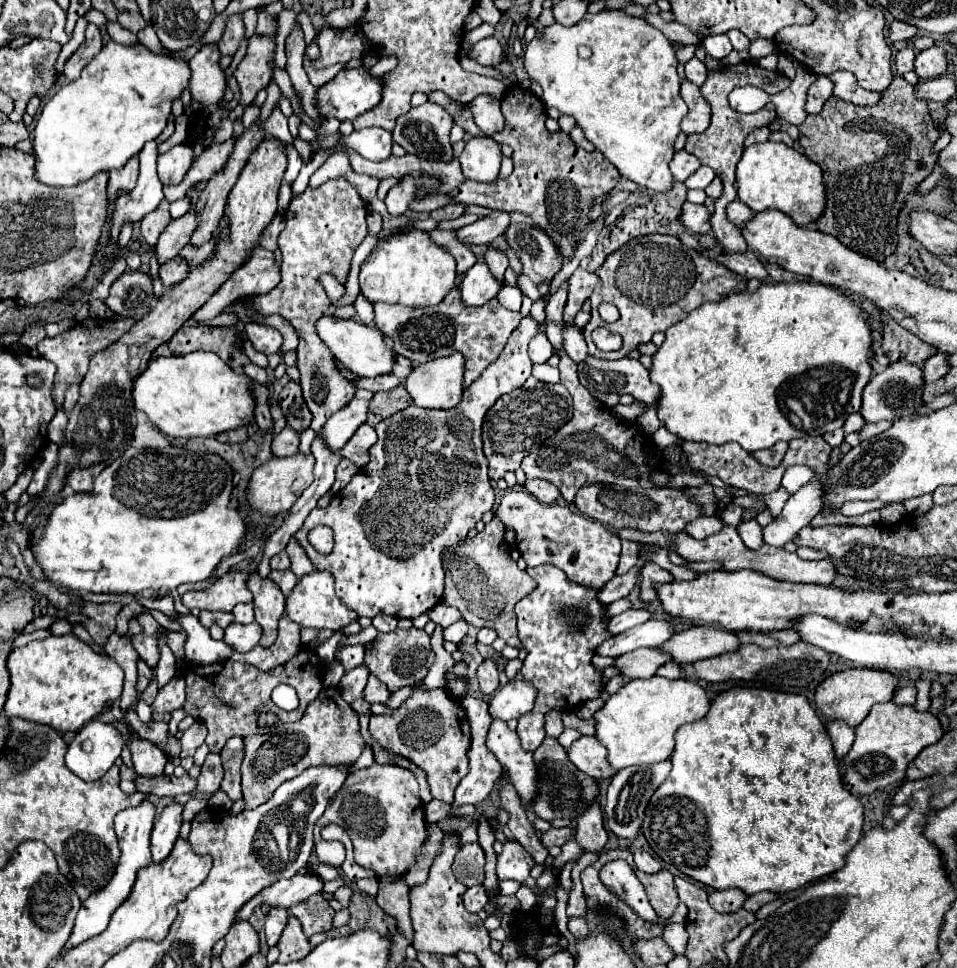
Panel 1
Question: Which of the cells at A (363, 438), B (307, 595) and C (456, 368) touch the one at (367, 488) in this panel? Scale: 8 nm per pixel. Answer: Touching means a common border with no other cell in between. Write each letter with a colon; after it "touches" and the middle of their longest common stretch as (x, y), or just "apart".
A: touches (370, 448)
B: touches (336, 593)
C: touches (440, 408)

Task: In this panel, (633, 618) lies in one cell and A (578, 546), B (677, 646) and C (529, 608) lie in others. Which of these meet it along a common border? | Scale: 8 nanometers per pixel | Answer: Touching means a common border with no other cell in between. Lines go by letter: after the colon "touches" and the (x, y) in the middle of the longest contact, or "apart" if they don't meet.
A: apart
B: apart
C: touches (606, 629)

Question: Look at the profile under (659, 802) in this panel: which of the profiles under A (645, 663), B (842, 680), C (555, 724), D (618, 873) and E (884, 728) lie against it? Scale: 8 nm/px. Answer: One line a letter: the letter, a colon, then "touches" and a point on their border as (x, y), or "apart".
A: apart
B: touches (818, 712)
C: apart
D: apart
E: touches (843, 784)

